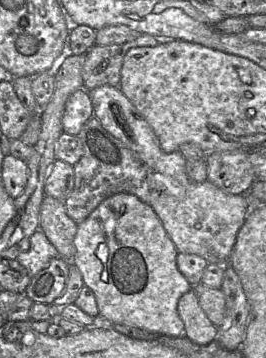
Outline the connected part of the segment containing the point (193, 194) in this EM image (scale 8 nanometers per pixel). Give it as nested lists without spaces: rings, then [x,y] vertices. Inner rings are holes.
[[[104,85],[89,94],[94,116],[103,128],[132,150],[152,172],[148,205],[155,211],[177,251],[201,256],[208,263],[228,264],[238,230],[250,212],[247,195],[228,194],[209,181],[196,183],[190,180],[186,173],[186,159],[181,152],[162,151],[151,126],[120,88]]]

